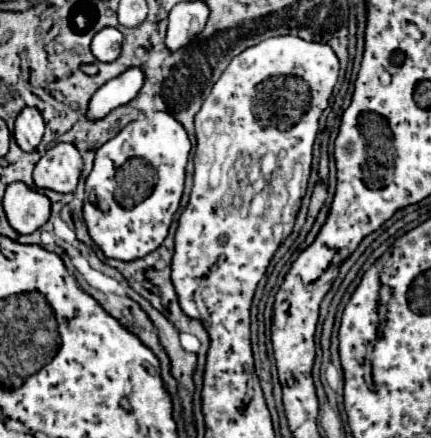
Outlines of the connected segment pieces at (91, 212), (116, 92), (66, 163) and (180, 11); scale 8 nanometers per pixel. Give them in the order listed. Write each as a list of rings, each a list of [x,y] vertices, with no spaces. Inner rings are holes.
[[[162,111],[152,115],[140,115],[96,151],[94,169],[86,179],[86,199],[82,211],[92,241],[102,249],[108,259],[134,261],[148,255],[164,241],[172,223],[172,215],[176,213],[184,191],[184,167],[188,163],[188,153],[190,139],[184,127],[176,123],[172,115]],[[134,157],[150,163],[150,167],[158,171],[158,181],[148,199],[140,199],[136,207],[120,207],[120,203],[112,199],[112,179],[116,175],[116,167],[120,167],[124,159]]]
[[[132,67],[128,71],[124,71],[122,75],[118,75],[116,79],[108,81],[106,85],[102,85],[90,99],[88,103],[88,111],[86,111],[86,119],[90,121],[100,121],[104,119],[112,109],[130,103],[140,87],[144,83],[144,75],[140,69]]]
[[[58,143],[34,167],[34,183],[38,189],[72,193],[78,185],[82,169],[80,153],[70,143]]]
[[[182,1],[170,11],[170,23],[166,33],[166,49],[178,51],[188,45],[202,29],[208,19],[208,7],[200,1]]]

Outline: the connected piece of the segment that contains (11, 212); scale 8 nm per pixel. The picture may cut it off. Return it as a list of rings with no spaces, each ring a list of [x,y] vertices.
[[[12,183],[4,193],[4,211],[10,227],[20,235],[28,235],[48,221],[50,201],[46,195],[28,189],[24,183]]]

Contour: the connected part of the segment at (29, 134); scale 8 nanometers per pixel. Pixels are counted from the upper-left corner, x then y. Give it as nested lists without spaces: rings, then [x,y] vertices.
[[[22,109],[22,113],[16,119],[14,137],[22,151],[34,151],[44,135],[44,119],[38,109]]]

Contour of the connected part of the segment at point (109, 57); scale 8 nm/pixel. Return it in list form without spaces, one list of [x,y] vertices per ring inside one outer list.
[[[106,27],[98,31],[92,39],[92,53],[98,61],[104,61],[104,63],[118,59],[120,47],[122,47],[122,33],[114,27]]]

